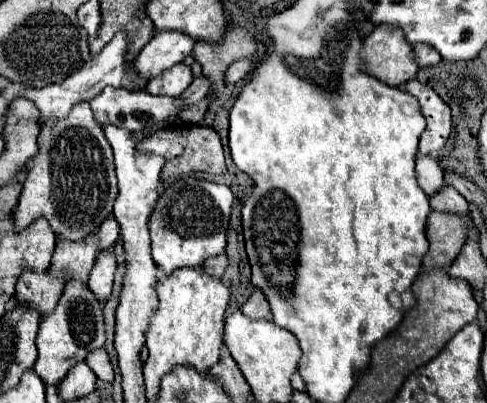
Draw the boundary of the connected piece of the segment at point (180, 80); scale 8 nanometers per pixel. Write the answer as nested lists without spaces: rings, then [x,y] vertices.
[[[175,64],[173,68],[161,72],[159,76],[151,78],[147,84],[147,92],[157,96],[157,94],[165,94],[165,96],[181,96],[187,86],[193,82],[193,72],[189,66],[183,64]]]

